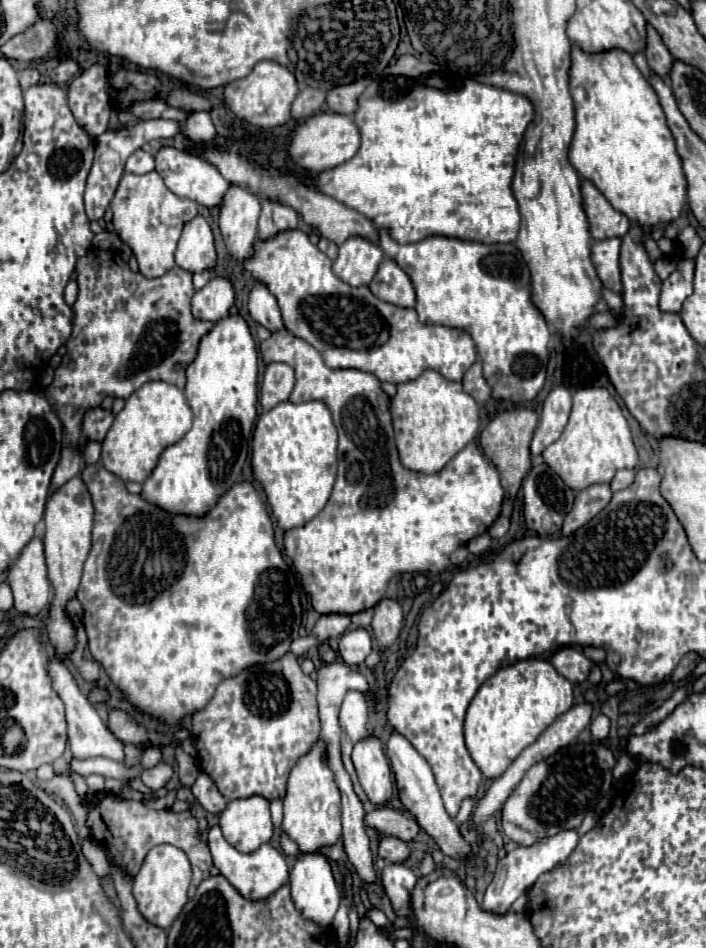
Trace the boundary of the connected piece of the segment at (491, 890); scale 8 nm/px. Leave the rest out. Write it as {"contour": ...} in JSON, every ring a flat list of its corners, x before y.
{"contour":[[564,830,564,834,544,838,544,842,536,842,534,846,520,846,520,848,514,848,512,852,508,852,502,860,498,860,494,880,484,894,482,910,488,910,492,914,506,914,510,910,510,906,514,904,514,900,520,894,528,892,540,874,544,874,544,872,552,870,556,864,564,862,572,854,576,844,578,844,576,830]]}

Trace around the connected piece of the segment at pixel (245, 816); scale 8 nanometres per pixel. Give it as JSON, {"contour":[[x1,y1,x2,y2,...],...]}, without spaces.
{"contour":[[248,796,228,802,226,810,220,814,220,828,236,850,248,852,270,842,272,820,268,800,264,796]]}

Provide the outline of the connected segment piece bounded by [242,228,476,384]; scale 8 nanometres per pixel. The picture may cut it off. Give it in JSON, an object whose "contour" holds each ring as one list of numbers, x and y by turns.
{"contour":[[284,230,274,234,272,238,256,238,254,242,254,254,242,260,244,272,252,276,252,280,262,282,278,300,278,306,282,310,282,318,286,324,286,330,302,340,306,340,310,346,314,346,326,366,332,368,356,368,370,374,376,374,380,382,394,382,402,384,408,380,418,378,424,370,436,370,446,380,462,382,464,374,476,360,476,344,472,336,462,328,450,328,450,326,434,326,434,324,422,324,418,320,418,314,414,308,398,308,394,304,378,300,368,286,348,286,336,274,332,272,330,258,320,252,302,230]]}

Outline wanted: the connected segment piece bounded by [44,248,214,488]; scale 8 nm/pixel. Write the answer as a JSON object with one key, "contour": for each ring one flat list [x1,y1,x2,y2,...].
{"contour":[[92,248,76,262,76,274,78,274,78,298,72,306,74,320,72,320,72,334,66,342,66,354,60,362,60,366,54,372,54,382,46,388,48,402,56,408,56,414,60,416,64,424,64,448,62,448,62,460,56,466,52,488,62,486,68,482,68,478,76,476,80,472,81,462,81,418,88,408,100,406,106,396,128,400,142,384,152,380,164,380,168,384,178,386,184,390,184,368,192,362,196,356,198,340,214,326,212,322,204,322,192,316,190,298,194,294,192,286,192,274,182,270,180,266,174,266,168,274,160,278,144,278,140,272,132,272,128,262,120,258,116,250,100,250]]}

